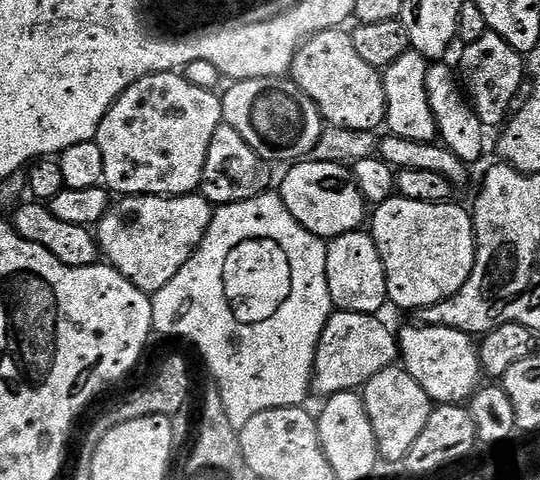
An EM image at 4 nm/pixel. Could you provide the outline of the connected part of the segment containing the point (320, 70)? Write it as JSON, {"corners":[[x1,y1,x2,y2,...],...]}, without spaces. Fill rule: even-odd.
{"corners":[[346,30,322,31,310,39,304,39,302,47,297,49,293,57,289,75,293,82,315,102,317,109,330,126,378,132,386,124,387,102,380,68,368,65,361,58]]}

